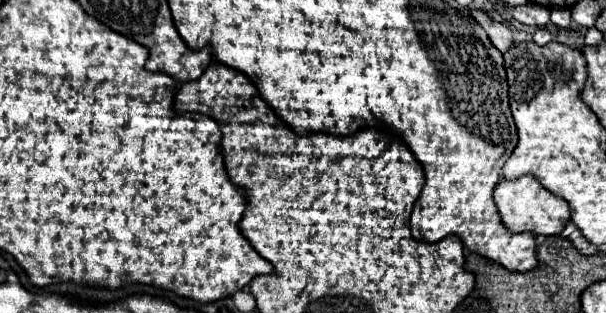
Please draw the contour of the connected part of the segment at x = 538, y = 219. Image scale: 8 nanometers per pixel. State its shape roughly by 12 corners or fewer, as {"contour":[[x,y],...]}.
{"contour":[[531,175],[493,191],[507,229],[559,235],[569,205]]}

